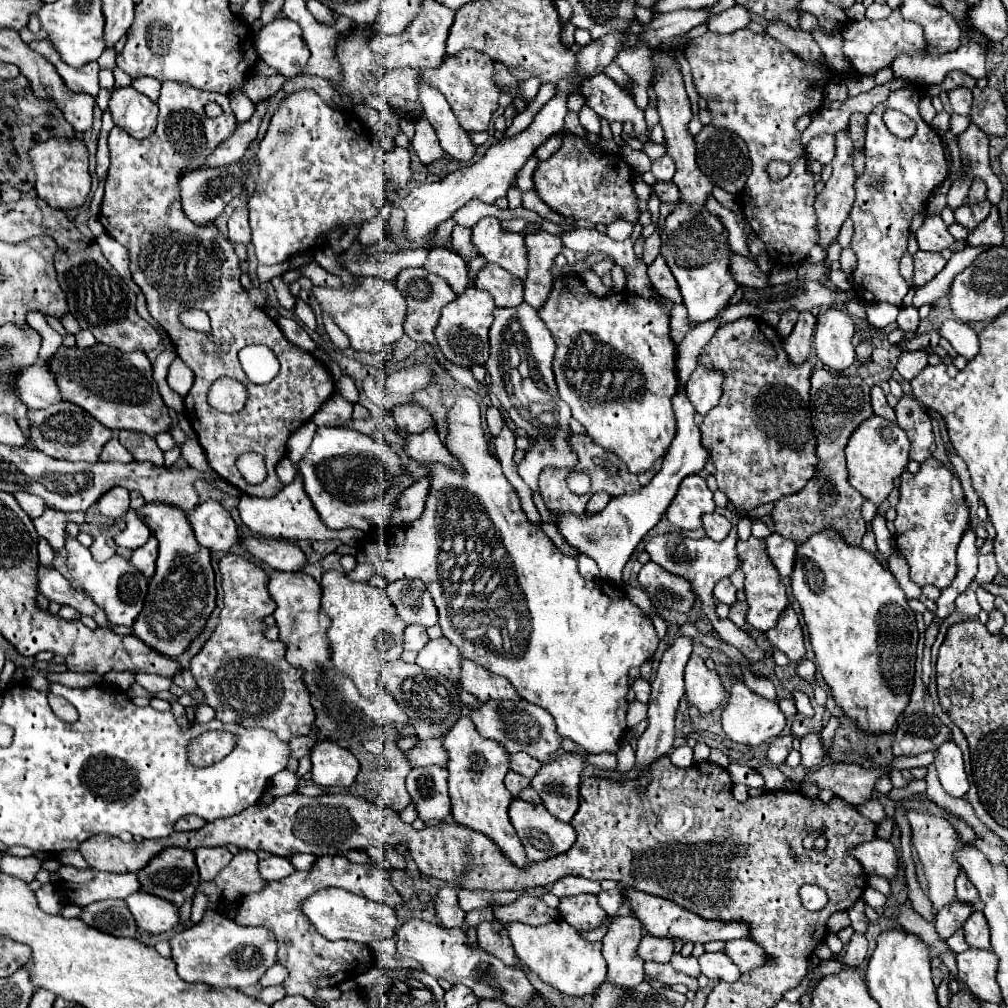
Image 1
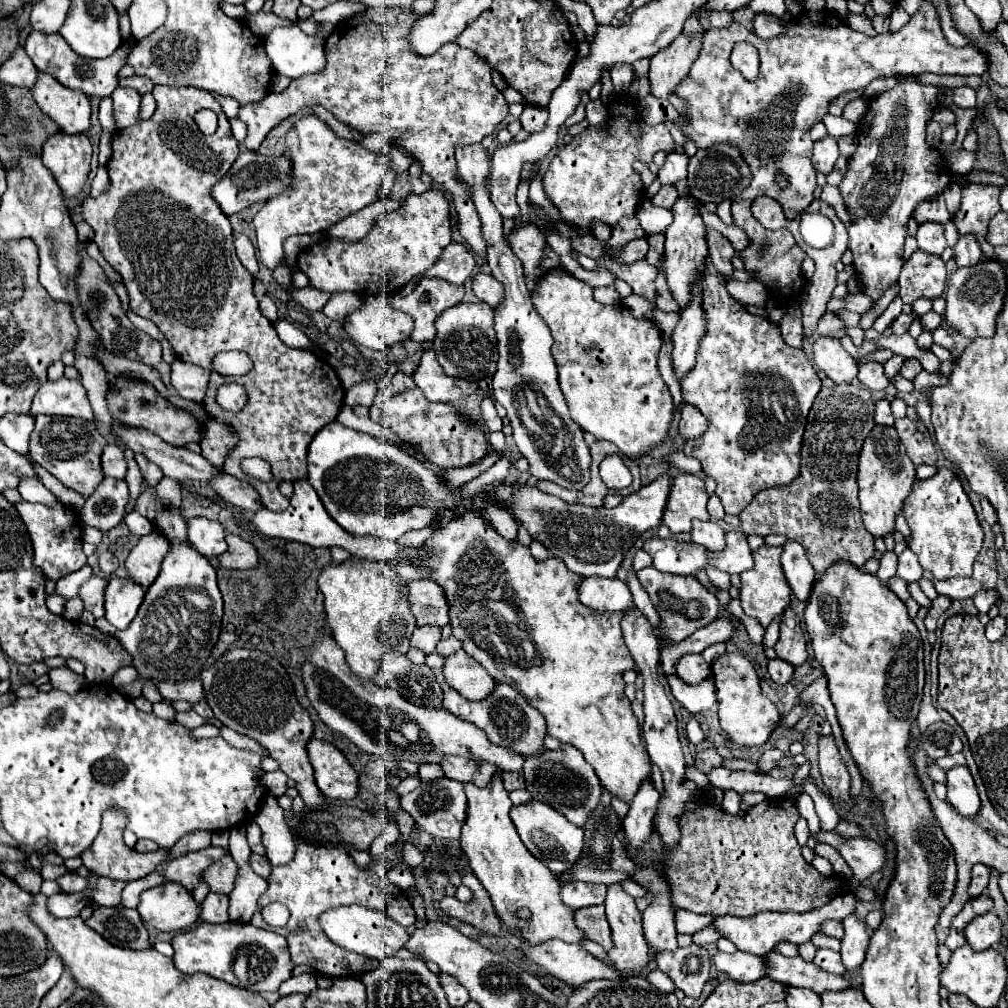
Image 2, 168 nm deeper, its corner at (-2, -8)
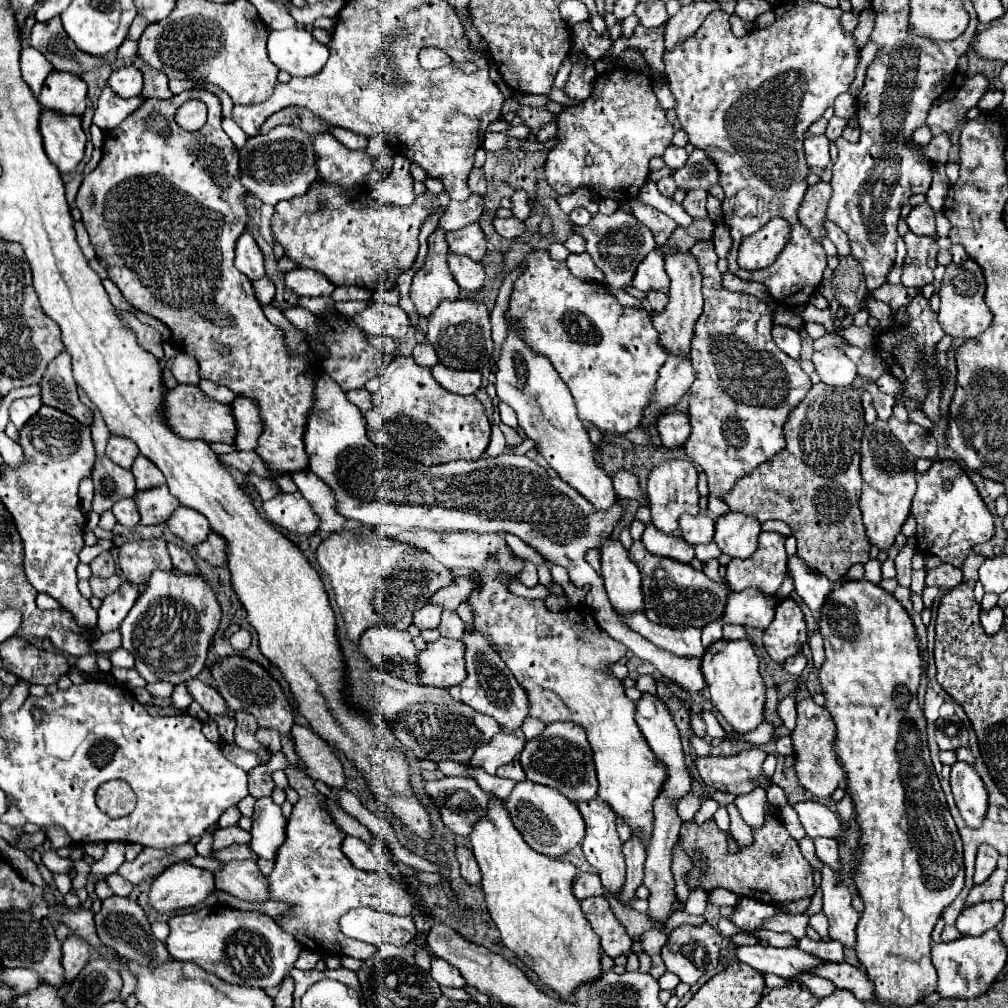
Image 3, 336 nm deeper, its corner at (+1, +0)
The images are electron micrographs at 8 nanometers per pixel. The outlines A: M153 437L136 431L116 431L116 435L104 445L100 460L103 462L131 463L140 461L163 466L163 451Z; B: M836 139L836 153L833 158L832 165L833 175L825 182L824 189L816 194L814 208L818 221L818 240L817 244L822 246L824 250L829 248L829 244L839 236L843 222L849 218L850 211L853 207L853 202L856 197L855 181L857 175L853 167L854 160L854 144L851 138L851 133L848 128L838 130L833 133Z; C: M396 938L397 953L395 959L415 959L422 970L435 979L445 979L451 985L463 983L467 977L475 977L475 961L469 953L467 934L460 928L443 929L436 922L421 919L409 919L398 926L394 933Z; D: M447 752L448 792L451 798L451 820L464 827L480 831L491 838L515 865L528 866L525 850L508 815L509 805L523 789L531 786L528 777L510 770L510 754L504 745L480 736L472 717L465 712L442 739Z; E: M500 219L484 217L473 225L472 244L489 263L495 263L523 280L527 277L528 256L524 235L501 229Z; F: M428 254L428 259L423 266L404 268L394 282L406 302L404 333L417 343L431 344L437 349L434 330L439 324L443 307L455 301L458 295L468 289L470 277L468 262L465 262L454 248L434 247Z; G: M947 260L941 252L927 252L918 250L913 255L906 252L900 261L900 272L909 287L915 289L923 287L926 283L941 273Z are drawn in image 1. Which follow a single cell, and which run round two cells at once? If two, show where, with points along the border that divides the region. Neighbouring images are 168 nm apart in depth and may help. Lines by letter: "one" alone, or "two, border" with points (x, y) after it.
A: two, border (116, 434), (118, 441), (132, 455), (134, 460)
B: one
C: one
D: two, border (510, 770), (504, 777), (503, 783), (514, 797)
E: one
F: two, border (422, 266), (440, 276), (457, 295)
G: two, border (913, 255), (914, 269), (912, 278), (917, 287)

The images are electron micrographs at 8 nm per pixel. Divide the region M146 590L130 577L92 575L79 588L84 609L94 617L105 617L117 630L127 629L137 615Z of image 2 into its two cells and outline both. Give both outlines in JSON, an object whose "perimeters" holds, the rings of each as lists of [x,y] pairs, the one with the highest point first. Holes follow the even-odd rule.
{"perimeters":[[[[92,575],[79,588],[78,596],[83,600],[84,609],[93,613],[96,618],[104,616],[105,589],[107,585],[108,578]]],[[[130,577],[108,578],[105,589],[104,617],[117,630],[127,629],[137,615],[146,590]]]]}

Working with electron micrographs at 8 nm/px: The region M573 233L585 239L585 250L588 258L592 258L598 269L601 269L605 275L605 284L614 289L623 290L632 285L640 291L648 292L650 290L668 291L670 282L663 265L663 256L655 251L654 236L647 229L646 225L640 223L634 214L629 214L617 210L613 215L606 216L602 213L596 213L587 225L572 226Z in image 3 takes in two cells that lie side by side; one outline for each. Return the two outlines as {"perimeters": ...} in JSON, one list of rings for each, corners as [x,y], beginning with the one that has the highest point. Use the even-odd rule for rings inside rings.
{"perimeters":[[[[621,210],[610,216],[596,213],[587,225],[573,225],[572,229],[573,233],[585,239],[588,258],[592,258],[596,267],[603,271],[605,284],[614,289],[623,290],[630,286],[639,261],[642,261],[647,253],[655,251],[654,236],[650,229],[640,223],[634,214]]],[[[658,251],[647,253],[646,257],[639,261],[631,285],[643,292],[669,290],[669,277],[663,265],[663,256]]]]}

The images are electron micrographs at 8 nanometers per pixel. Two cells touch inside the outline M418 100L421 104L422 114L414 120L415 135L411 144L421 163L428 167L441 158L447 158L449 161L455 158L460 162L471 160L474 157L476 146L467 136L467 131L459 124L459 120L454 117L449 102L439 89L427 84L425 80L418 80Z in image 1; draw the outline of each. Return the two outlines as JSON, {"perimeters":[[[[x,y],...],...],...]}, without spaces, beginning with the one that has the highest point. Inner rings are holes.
{"perimeters":[[[[418,80],[418,100],[422,108],[421,115],[433,126],[441,149],[460,162],[471,160],[476,146],[454,117],[449,102],[439,89],[425,80]]],[[[419,115],[414,121],[415,135],[411,144],[421,163],[428,167],[428,165],[441,158],[452,160],[453,157],[441,149],[435,130],[426,117]]]]}

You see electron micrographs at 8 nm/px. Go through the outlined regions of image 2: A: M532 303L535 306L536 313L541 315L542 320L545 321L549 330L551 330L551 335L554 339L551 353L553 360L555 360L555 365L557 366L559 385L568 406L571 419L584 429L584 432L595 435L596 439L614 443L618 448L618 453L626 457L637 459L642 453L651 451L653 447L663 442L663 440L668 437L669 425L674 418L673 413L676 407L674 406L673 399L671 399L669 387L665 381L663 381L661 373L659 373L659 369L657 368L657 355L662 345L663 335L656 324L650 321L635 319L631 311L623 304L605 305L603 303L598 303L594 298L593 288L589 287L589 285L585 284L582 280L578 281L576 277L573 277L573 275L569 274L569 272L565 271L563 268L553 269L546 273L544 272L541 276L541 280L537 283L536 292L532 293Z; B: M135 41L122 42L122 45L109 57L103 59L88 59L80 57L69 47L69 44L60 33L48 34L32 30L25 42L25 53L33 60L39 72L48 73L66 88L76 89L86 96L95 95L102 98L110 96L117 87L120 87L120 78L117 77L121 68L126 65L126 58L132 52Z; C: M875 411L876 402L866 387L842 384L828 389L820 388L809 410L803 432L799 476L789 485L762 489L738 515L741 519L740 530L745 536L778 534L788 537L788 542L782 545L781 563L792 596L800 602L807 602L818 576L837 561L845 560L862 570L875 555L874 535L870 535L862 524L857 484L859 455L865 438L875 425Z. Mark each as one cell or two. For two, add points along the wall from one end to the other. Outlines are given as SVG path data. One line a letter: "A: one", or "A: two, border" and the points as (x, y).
A: one
B: one
C: two, border (788, 540), (798, 542), (804, 548), (807, 560), (818, 575)

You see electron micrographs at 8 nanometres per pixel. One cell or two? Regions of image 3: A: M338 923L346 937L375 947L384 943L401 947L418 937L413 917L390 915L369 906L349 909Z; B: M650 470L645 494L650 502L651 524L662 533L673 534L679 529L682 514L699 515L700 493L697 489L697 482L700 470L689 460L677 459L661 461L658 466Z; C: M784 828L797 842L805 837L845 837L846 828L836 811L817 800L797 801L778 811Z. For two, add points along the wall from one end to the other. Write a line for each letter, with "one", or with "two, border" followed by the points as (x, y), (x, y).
A: one
B: one
C: two, border (791, 804), (790, 806), (796, 813), (803, 830), (808, 835)

